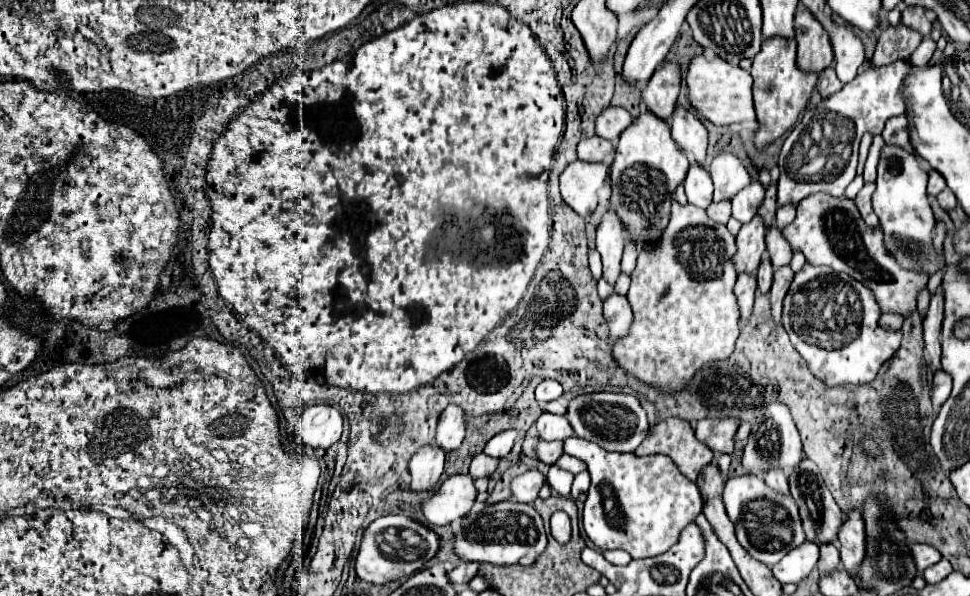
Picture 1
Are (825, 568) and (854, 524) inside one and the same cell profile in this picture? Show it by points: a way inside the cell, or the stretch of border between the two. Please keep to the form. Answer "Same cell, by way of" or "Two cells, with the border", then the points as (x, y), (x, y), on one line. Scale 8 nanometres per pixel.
Two cells, with the border (837, 544), (838, 553), (840, 553), (841, 557), (842, 569)

